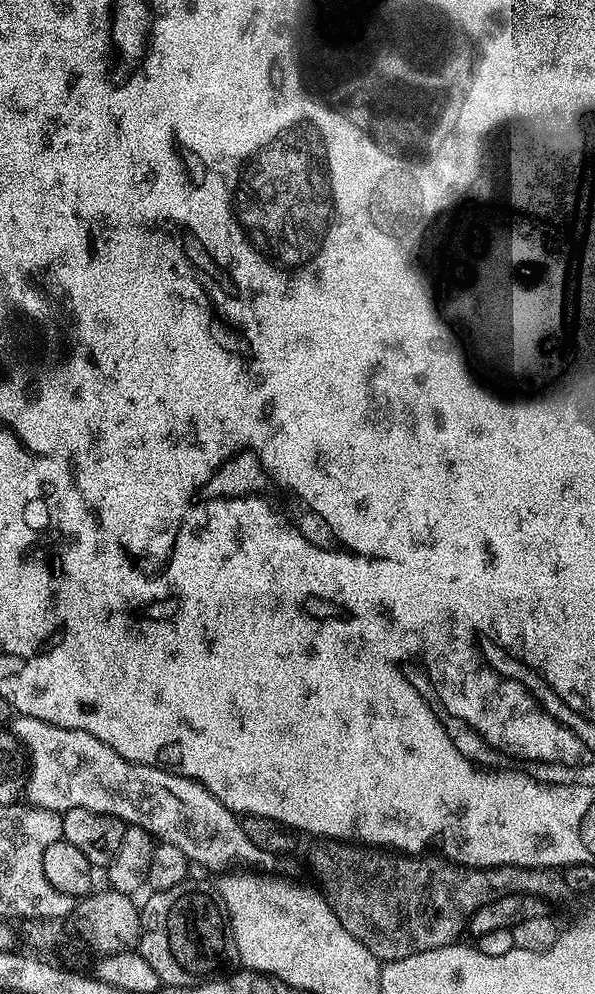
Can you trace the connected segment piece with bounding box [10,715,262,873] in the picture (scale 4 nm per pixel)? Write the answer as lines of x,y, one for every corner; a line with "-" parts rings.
17,715
15,719
16,721
10,724
10,730
30,753
26,796
35,807
54,810
61,814
69,812
72,808
110,814
123,820
125,825
133,824
146,830
161,844
178,846
178,850
182,850
182,854
186,854
186,858
195,867
197,864
200,868
209,868
212,872
217,871
216,873
232,866
227,864
234,863
236,859
261,859
260,851
253,846
250,838
246,838
241,817
222,806
222,802
218,802
218,798
214,798
214,794
210,794
210,790
206,790
198,782
187,780
185,776
176,776
164,768
130,762
122,758
122,754
106,746
106,742
94,738
94,734
86,734
86,730
54,726
50,722
29,716

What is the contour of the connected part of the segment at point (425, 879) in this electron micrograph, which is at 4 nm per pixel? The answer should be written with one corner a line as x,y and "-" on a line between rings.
321,839
312,848
308,860
312,863
312,872
316,875
315,883
318,885
319,891
322,893
324,900
331,906
333,914
338,918
338,922
342,926
346,926
346,930
350,930
350,934
354,934
354,938
358,938
358,942
362,942
362,946
366,946
366,950
370,950
370,954
374,954
376,959
381,962
397,960
398,958
410,958
410,954
418,954
426,950
438,950
444,948
448,944
457,943
461,939
460,935
465,935
468,919
478,911
484,904
489,904
494,898
506,898
513,894
530,894
531,896
541,896
544,900
555,902
563,896
569,895
566,886
566,878
563,871
558,868
543,868
542,866
498,866
497,868
468,868
464,864
455,864
452,860
445,860
439,854
405,854
397,850
389,850
386,848
377,848
369,846
361,842
349,842
347,840
330,840

